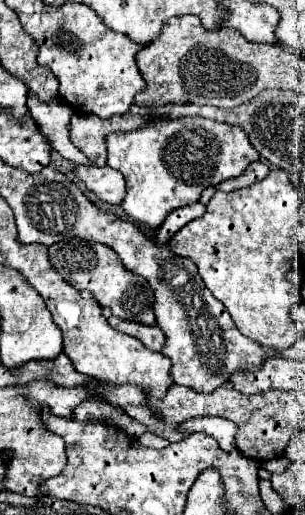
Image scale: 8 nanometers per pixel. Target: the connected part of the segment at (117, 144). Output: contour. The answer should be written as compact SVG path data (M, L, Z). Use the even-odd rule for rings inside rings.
M202 117L158 121L138 131L110 133L106 147L108 167L120 171L126 179L126 197L120 207L130 219L150 229L158 229L174 209L200 199L206 187L242 175L252 161L260 159L242 127Z

